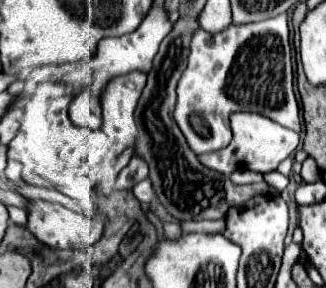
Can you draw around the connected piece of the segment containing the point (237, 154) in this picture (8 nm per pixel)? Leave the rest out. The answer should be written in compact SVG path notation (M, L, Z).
M233 113L231 129L233 129L233 139L225 149L199 155L199 161L205 167L209 167L217 173L223 173L225 177L229 177L235 171L241 171L241 169L251 169L257 173L275 171L277 165L283 159L287 159L299 145L299 135L295 131L285 129L279 123L275 123L263 115L257 115L257 113Z

